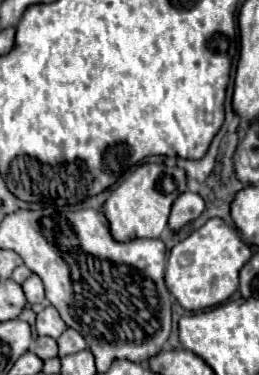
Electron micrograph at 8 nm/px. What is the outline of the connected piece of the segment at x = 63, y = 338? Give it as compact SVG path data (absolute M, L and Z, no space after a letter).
M66 328L56 342L58 342L58 356L60 356L60 358L66 356L66 354L80 352L80 350L86 348L84 338L82 338L76 330L72 330L72 328Z

